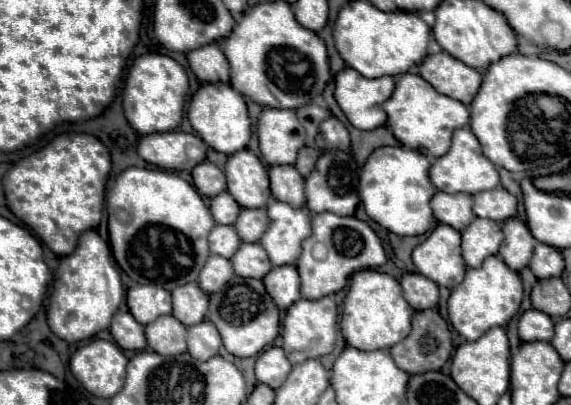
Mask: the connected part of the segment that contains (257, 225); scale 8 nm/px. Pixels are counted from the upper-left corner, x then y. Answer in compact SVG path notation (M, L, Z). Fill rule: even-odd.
M242 209L238 221L234 223L234 229L242 241L258 241L266 231L266 225L266 209Z

